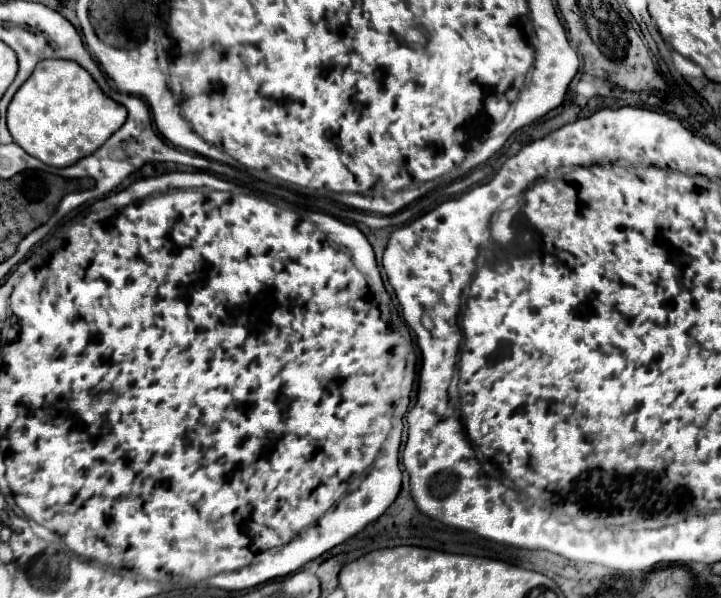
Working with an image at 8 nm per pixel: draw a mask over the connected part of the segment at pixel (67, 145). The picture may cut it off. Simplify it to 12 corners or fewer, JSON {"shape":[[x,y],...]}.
{"shape":[[44,60],[8,106],[16,144],[72,166],[126,120],[80,64]]}

